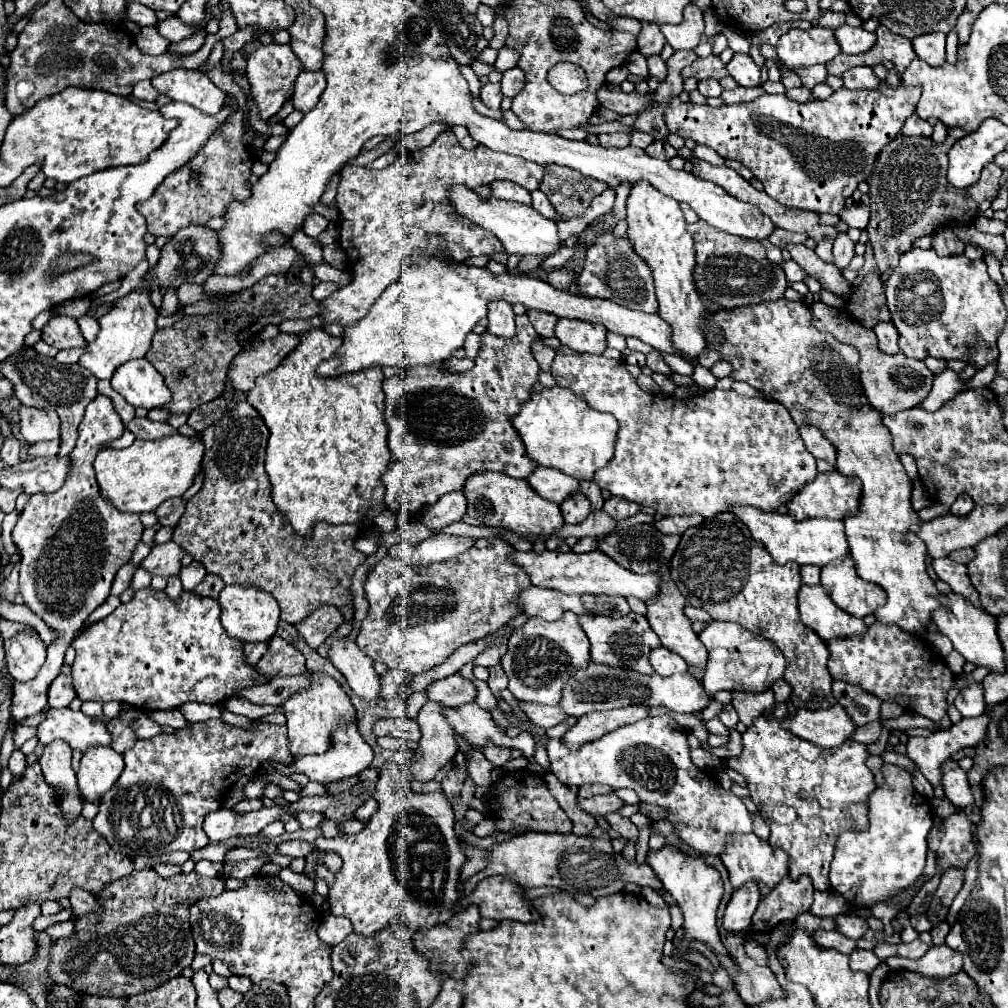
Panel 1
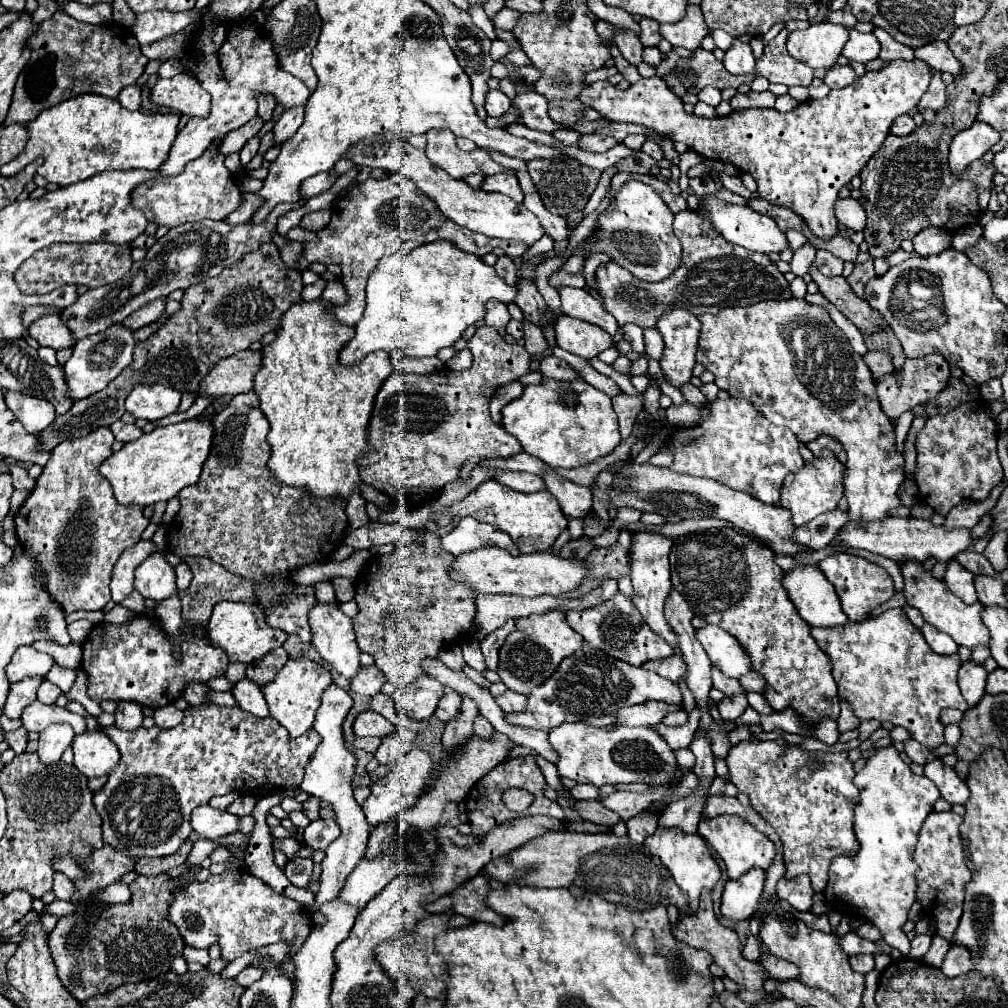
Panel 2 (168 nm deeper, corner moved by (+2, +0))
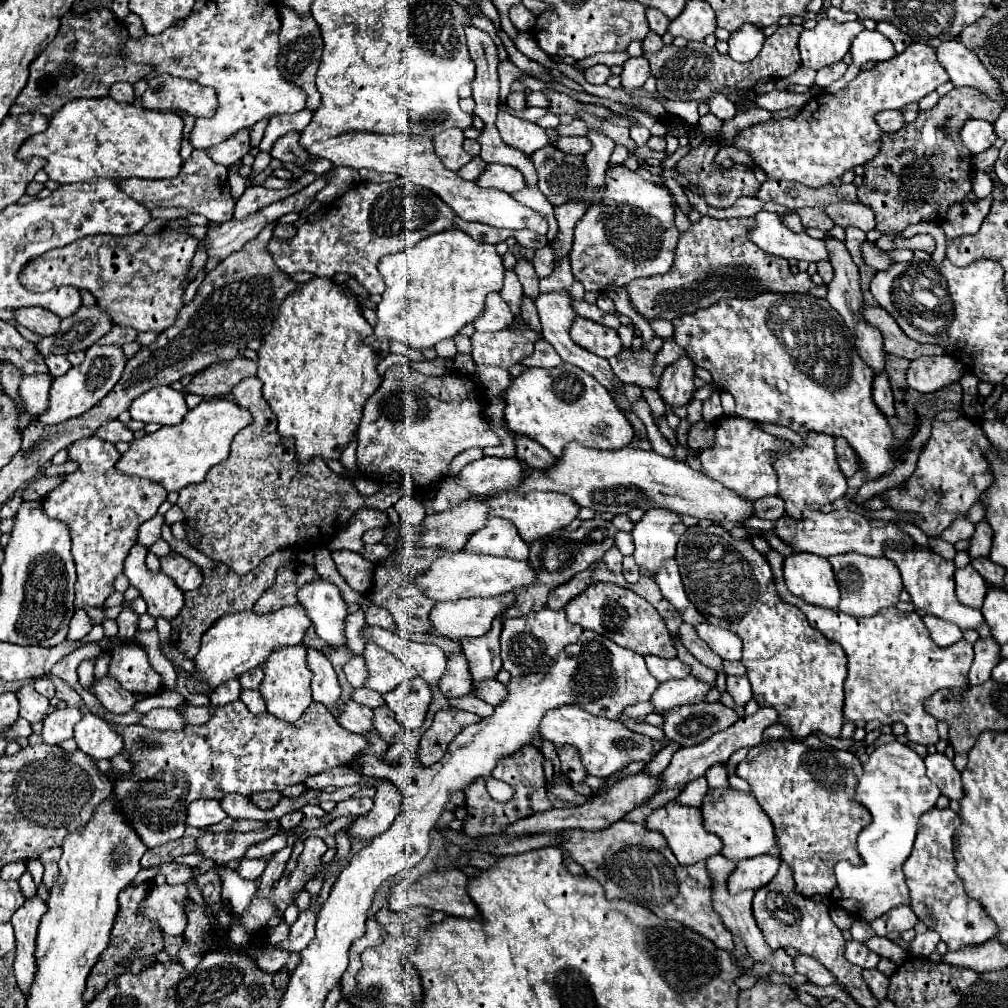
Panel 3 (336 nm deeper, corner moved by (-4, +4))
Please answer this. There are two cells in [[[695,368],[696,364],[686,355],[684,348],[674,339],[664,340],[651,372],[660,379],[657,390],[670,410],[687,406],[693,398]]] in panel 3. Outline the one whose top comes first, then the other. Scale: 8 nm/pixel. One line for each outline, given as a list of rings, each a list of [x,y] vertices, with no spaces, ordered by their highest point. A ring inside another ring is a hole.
[[[665,339],[662,348],[658,350],[655,357],[655,364],[651,370],[653,376],[660,379],[664,369],[683,355],[686,355],[685,349],[680,347],[674,339]]]
[[[683,355],[664,369],[657,390],[663,401],[669,404],[670,410],[687,406],[693,398],[695,368],[691,358]]]

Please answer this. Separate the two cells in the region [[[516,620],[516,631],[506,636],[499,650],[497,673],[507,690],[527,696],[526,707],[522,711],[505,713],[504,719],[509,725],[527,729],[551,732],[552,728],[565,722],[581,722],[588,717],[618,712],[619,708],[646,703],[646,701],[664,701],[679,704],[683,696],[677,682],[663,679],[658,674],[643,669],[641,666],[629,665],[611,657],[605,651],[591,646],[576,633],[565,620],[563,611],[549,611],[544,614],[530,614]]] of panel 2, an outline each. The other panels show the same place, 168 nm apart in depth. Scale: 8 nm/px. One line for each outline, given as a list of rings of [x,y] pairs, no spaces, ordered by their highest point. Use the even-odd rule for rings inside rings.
[[[563,611],[530,614],[529,617],[515,620],[516,631],[509,633],[500,647],[497,673],[507,690],[528,696],[534,687],[551,677],[565,657],[578,651],[585,639],[566,623]]]
[[[583,641],[578,651],[561,661],[549,679],[530,691],[522,711],[505,713],[504,719],[514,727],[551,732],[565,722],[581,722],[581,719],[618,712],[621,707],[652,700],[679,704],[683,696],[677,682],[663,679],[641,666],[619,661]]]

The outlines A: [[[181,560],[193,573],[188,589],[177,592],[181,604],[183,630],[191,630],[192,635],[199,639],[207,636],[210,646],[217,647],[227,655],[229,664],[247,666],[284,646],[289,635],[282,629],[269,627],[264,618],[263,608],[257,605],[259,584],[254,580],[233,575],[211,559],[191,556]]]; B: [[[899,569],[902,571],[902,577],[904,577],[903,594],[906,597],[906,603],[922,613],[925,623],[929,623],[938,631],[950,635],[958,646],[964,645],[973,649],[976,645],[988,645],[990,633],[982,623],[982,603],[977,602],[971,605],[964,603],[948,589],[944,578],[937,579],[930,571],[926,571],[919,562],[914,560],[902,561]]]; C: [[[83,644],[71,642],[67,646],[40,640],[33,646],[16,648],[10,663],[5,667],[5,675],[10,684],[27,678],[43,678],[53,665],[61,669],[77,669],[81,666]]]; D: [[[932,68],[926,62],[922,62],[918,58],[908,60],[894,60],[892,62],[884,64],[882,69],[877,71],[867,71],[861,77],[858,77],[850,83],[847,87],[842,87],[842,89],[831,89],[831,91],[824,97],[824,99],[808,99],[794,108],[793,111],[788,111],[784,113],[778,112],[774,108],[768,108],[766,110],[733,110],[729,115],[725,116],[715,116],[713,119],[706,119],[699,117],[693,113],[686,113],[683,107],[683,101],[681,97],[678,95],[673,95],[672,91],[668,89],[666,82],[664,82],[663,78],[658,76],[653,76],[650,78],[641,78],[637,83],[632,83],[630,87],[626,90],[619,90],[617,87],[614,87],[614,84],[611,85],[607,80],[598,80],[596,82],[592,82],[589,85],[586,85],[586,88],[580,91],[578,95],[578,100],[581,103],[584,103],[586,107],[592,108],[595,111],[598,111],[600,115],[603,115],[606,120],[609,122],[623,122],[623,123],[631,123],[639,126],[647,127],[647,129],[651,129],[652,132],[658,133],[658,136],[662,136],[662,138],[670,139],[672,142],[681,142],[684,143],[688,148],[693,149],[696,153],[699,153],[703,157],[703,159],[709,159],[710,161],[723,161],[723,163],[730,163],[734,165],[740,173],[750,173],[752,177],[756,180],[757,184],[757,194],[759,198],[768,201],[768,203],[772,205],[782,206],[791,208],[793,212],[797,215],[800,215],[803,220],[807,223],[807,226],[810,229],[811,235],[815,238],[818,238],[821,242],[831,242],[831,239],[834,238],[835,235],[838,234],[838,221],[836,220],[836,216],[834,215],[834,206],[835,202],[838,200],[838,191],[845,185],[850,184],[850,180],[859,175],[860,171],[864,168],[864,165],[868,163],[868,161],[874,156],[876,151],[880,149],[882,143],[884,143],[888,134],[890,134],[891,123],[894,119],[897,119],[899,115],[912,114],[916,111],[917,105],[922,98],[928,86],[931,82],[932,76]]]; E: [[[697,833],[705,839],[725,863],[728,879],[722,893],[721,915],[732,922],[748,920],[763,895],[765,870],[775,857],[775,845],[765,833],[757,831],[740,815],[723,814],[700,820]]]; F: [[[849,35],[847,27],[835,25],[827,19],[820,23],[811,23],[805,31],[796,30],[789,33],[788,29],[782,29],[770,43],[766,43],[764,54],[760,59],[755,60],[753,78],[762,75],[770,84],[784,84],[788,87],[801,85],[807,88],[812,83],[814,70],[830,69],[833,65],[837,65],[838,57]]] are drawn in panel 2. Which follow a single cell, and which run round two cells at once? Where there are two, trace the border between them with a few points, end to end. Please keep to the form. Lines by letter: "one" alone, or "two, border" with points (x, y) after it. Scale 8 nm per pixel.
A: two, border (256, 604), (229, 600), (218, 602), (213, 607), (206, 624), (206, 635)
B: one
C: two, border (32, 646), (45, 652), (51, 658), (53, 664)
D: one
E: two, border (765, 869), (753, 866), (737, 878), (728, 878)
F: two, border (789, 33), (785, 42), (786, 50), (813, 70)

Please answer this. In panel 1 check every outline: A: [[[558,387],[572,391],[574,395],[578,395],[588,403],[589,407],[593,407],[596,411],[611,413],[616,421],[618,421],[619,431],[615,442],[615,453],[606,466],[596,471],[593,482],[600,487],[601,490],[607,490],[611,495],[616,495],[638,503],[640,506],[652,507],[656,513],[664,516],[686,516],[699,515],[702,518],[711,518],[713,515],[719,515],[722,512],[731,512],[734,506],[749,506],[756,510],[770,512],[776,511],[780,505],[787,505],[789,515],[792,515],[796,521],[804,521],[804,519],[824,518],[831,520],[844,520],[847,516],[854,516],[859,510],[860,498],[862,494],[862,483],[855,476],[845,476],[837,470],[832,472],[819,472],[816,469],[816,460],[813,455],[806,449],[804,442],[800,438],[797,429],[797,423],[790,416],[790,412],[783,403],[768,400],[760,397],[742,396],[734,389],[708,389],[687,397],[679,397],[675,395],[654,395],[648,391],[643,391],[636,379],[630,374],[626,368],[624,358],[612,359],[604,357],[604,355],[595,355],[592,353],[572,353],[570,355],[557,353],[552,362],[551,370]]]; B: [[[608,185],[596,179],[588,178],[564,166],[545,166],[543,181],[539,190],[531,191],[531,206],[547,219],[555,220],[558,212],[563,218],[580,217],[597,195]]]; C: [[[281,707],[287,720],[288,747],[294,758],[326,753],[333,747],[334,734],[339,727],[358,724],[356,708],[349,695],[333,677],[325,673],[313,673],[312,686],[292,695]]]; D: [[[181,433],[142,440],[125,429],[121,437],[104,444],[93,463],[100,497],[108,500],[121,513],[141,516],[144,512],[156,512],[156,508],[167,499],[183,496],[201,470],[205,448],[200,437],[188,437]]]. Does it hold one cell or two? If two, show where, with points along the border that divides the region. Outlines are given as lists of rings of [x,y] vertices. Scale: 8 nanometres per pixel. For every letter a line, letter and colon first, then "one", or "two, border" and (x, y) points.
A: two, border (819, 472), (803, 487), (787, 504)
B: two, border (539, 190), (547, 197), (548, 201), (557, 211)
C: one
D: two, border (136, 437), (126, 447), (103, 448)

